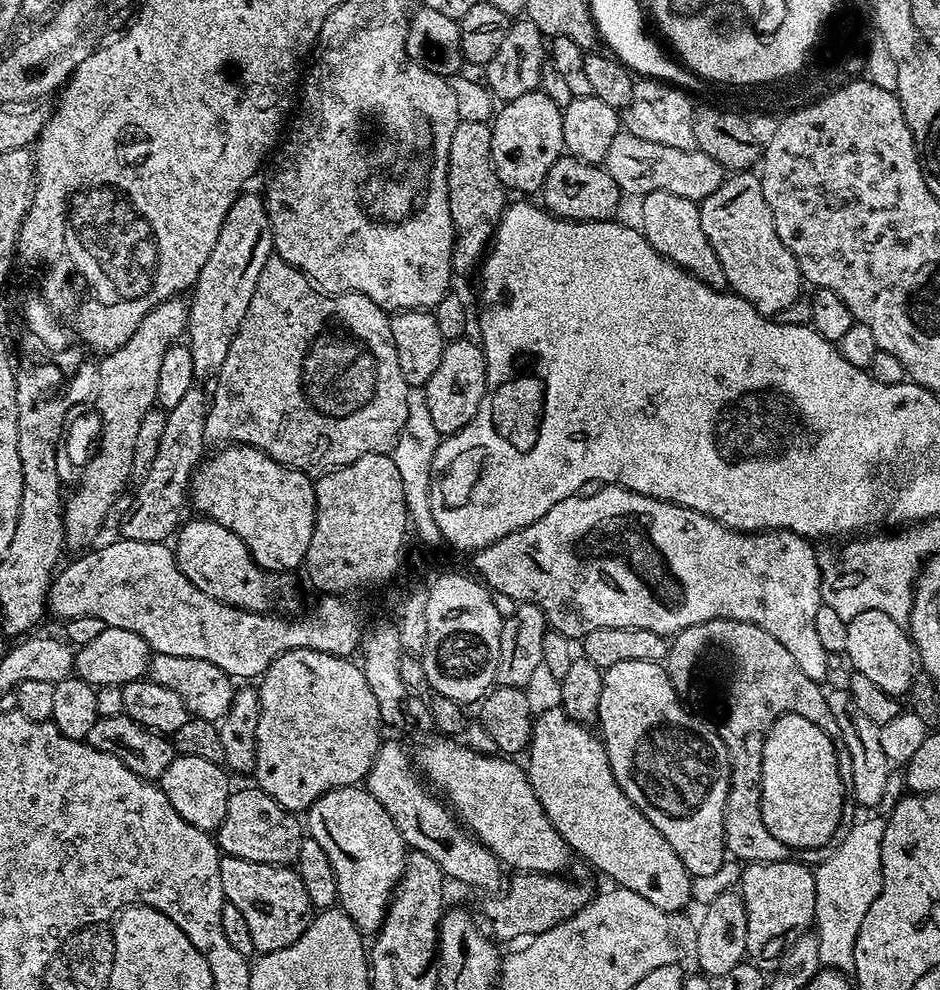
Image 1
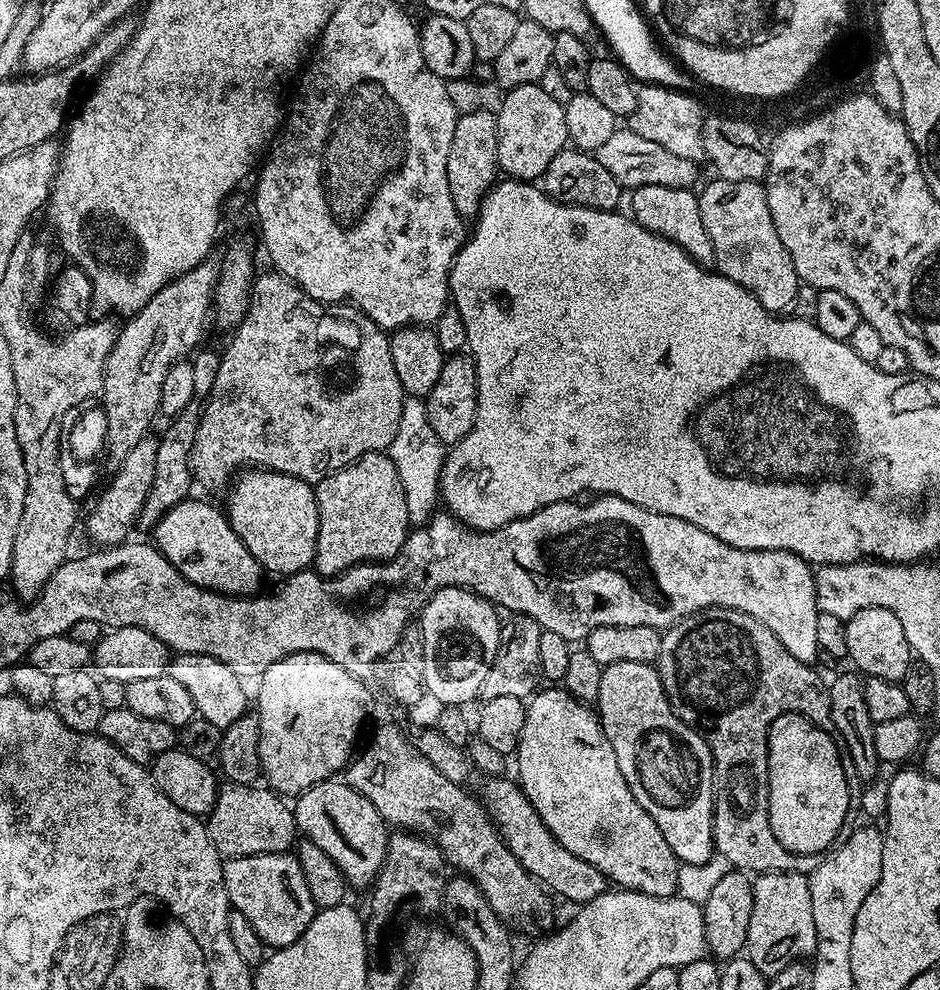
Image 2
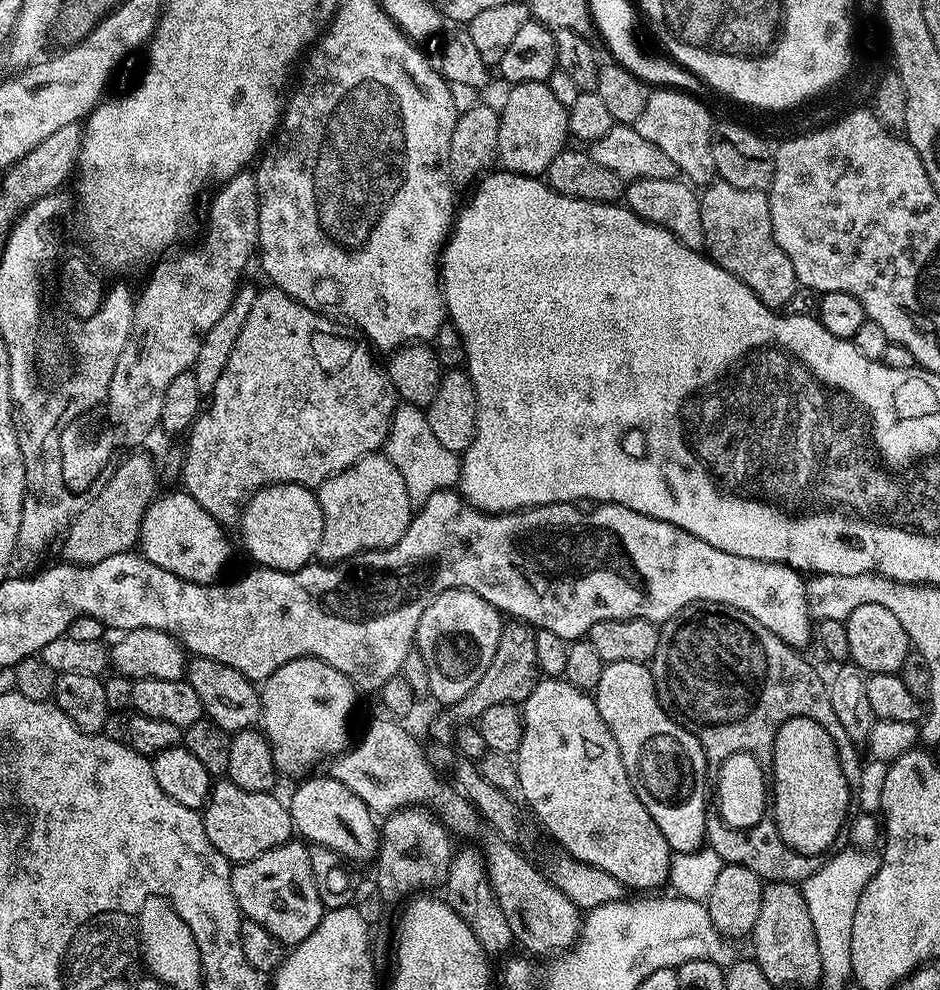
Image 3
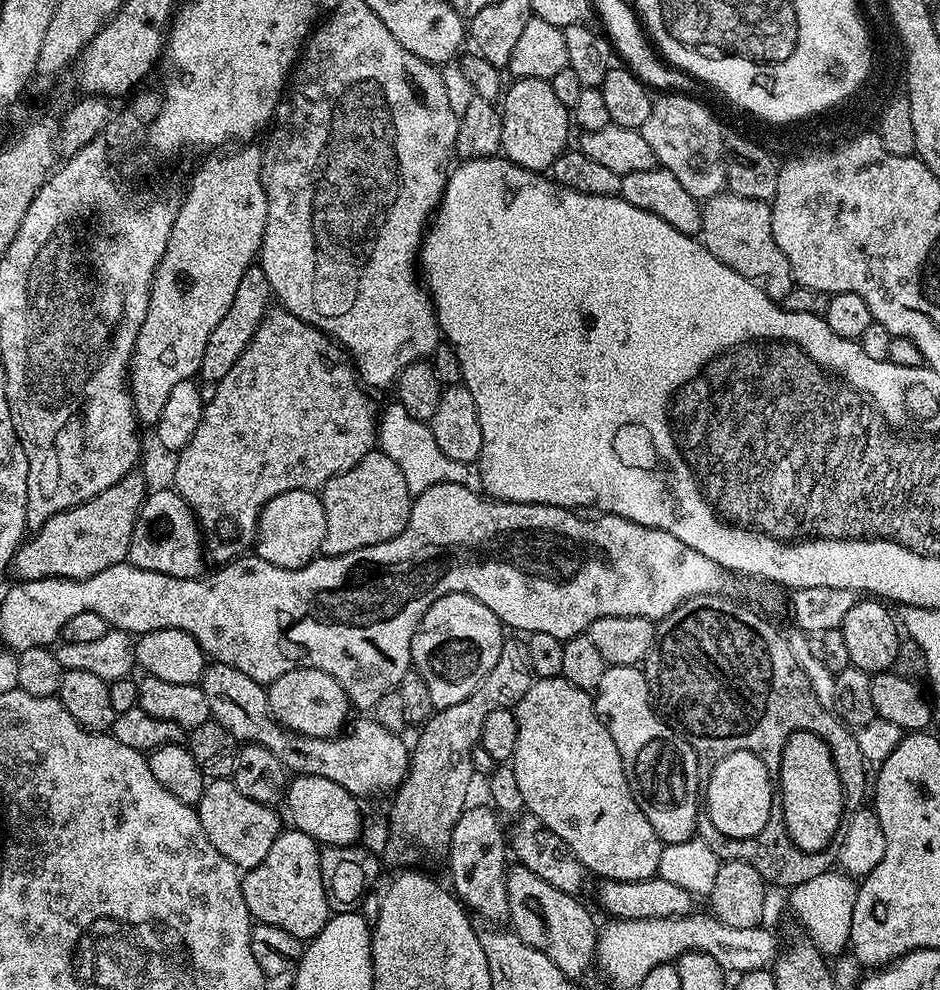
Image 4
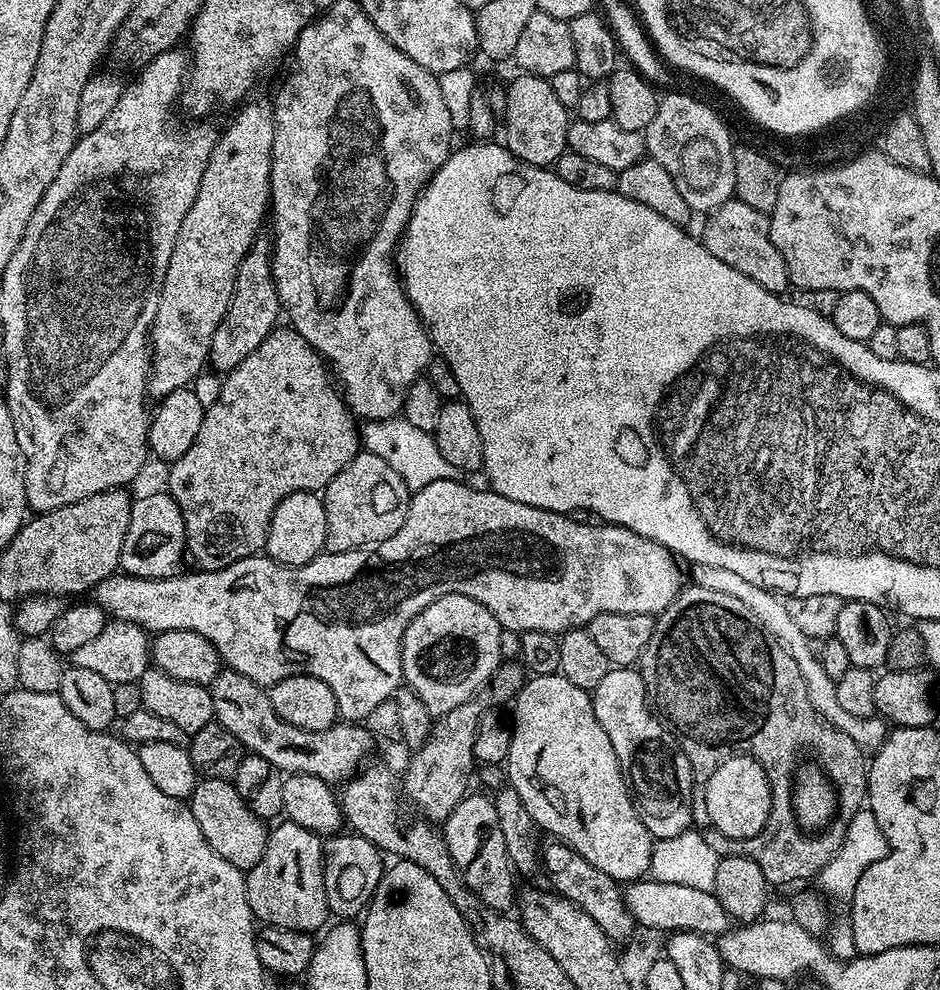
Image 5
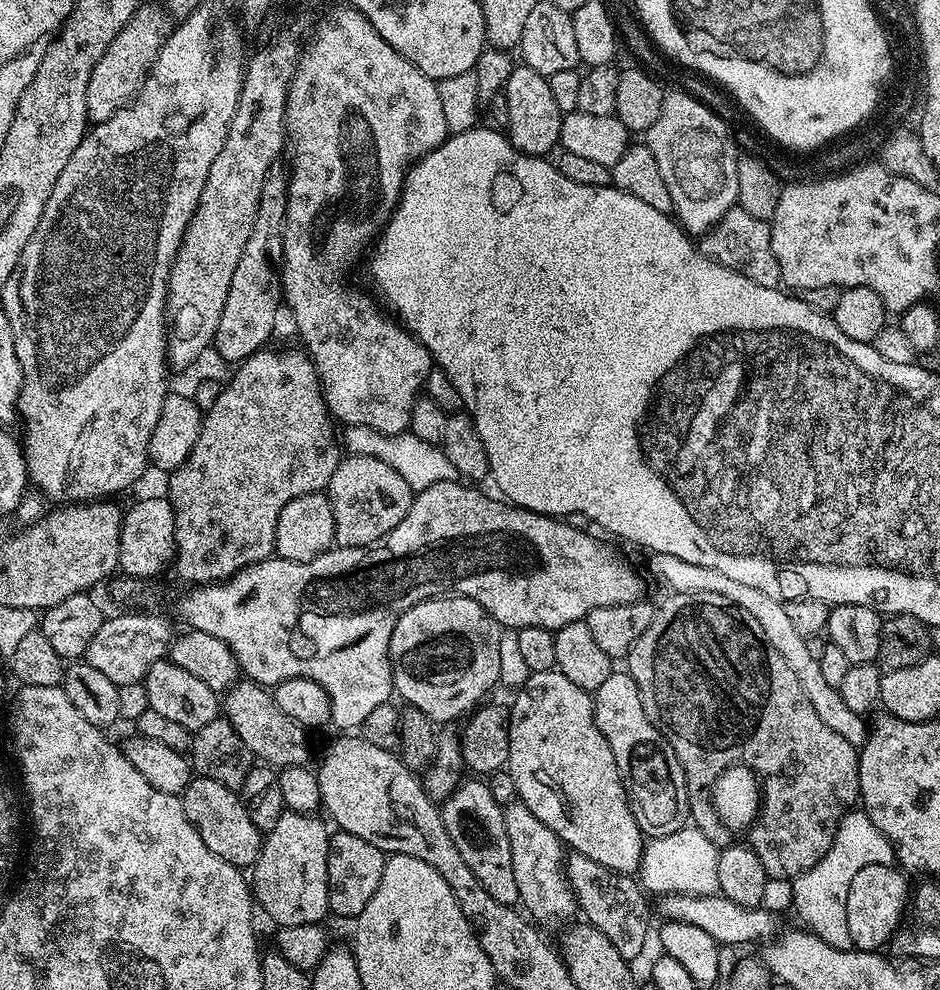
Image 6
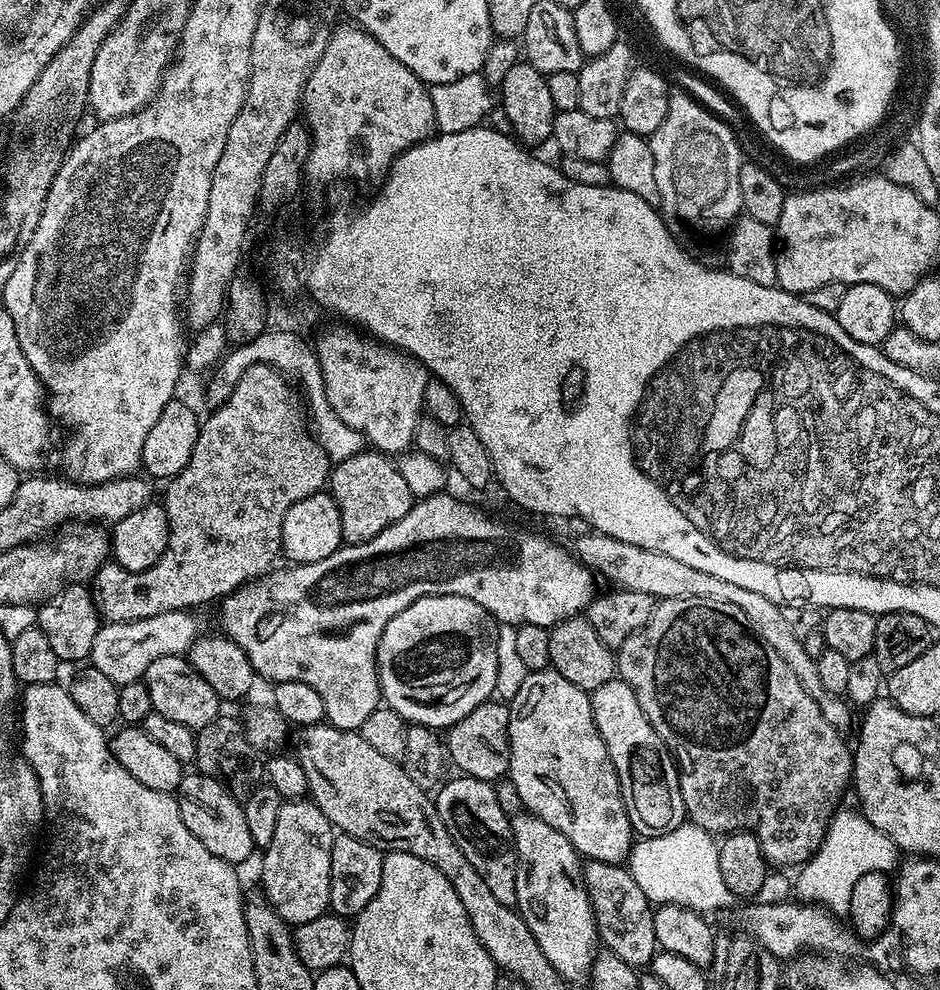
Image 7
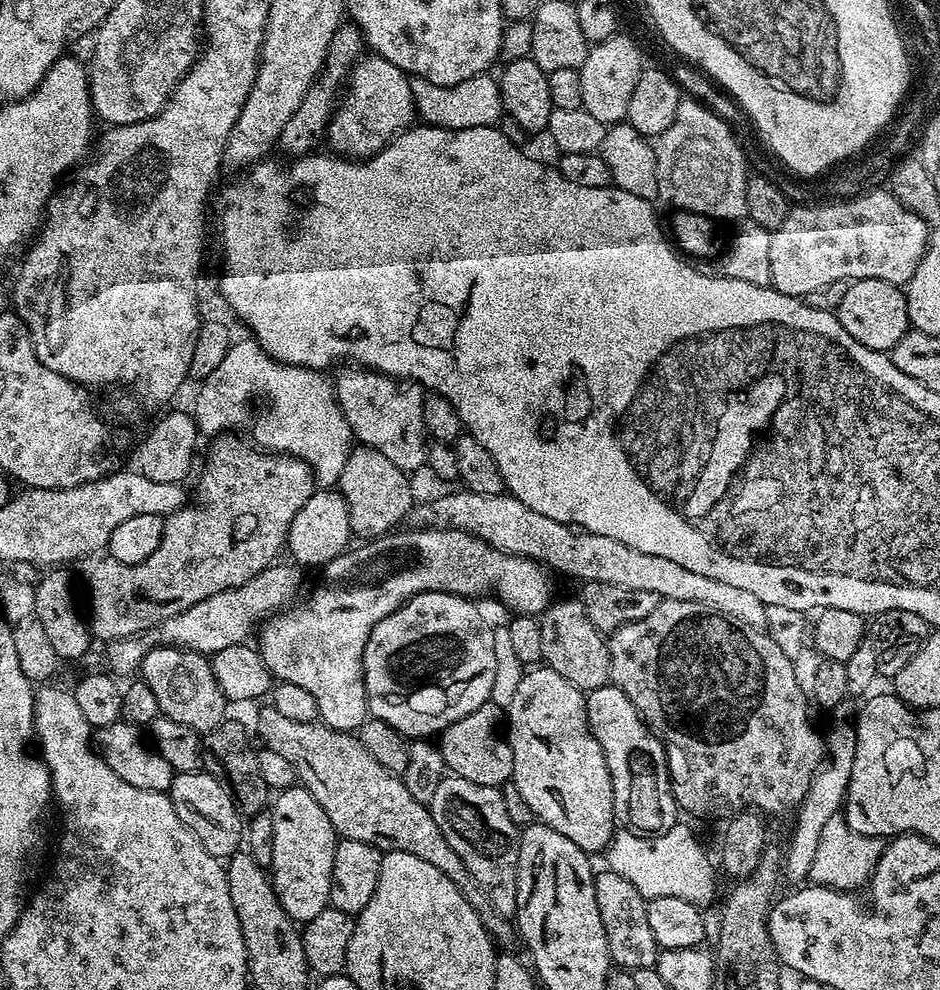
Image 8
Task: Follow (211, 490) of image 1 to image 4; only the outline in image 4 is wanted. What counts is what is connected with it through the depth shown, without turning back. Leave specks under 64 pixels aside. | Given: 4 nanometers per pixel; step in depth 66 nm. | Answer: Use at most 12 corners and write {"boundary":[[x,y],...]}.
{"boundary":[[307,488],[266,502],[255,555],[301,568],[321,555],[324,503]]}

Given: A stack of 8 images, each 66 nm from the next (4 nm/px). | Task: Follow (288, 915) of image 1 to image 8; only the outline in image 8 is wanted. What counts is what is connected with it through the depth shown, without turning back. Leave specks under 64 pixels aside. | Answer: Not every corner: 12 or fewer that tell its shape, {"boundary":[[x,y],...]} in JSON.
{"boundary":[[303,786],[270,804],[270,879],[294,921],[329,907],[338,833]]}

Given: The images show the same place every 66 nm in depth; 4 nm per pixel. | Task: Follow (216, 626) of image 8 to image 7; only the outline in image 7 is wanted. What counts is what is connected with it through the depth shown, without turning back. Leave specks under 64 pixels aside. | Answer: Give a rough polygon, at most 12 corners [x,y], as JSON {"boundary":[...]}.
{"boundary":[[188,610],[105,623],[91,667],[118,686],[184,656],[202,629]]}

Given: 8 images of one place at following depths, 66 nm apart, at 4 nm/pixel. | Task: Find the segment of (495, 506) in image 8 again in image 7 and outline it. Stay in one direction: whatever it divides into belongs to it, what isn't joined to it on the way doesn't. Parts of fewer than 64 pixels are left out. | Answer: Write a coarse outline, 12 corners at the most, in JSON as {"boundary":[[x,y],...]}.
{"boundary":[[592,530],[574,555],[657,601],[730,602],[790,666],[830,726],[850,704],[822,686],[781,605],[670,554]]}

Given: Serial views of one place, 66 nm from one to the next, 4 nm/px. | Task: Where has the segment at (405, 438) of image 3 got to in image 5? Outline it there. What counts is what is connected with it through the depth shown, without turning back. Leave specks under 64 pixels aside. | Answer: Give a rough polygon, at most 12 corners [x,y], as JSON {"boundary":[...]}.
{"boundary":[[403,415],[360,428],[363,451],[409,490],[459,480],[433,433]]}

